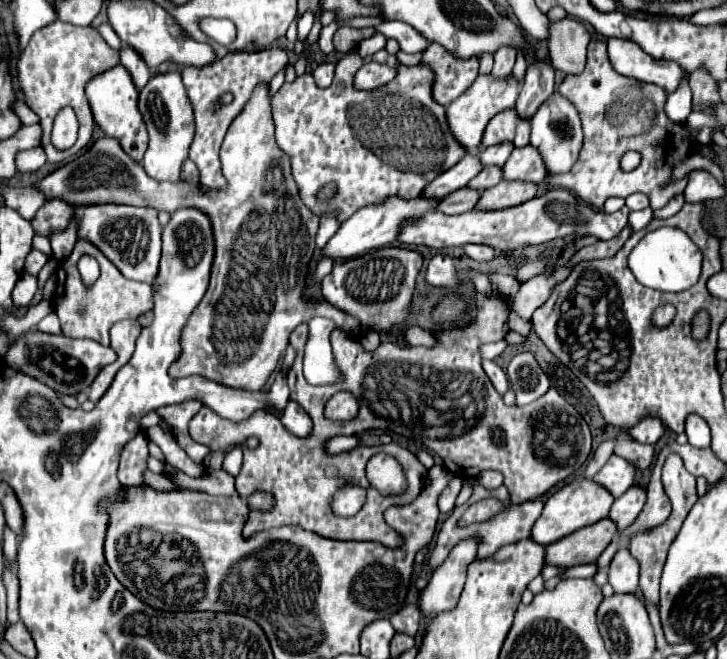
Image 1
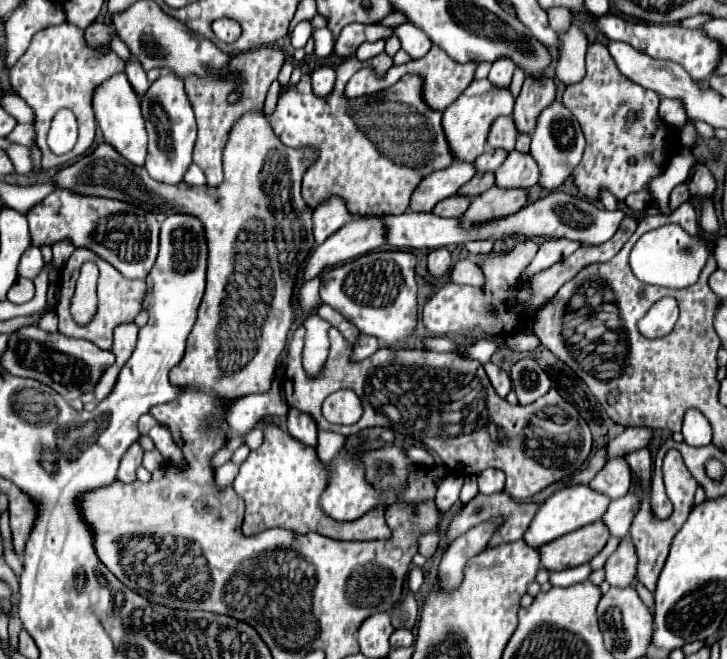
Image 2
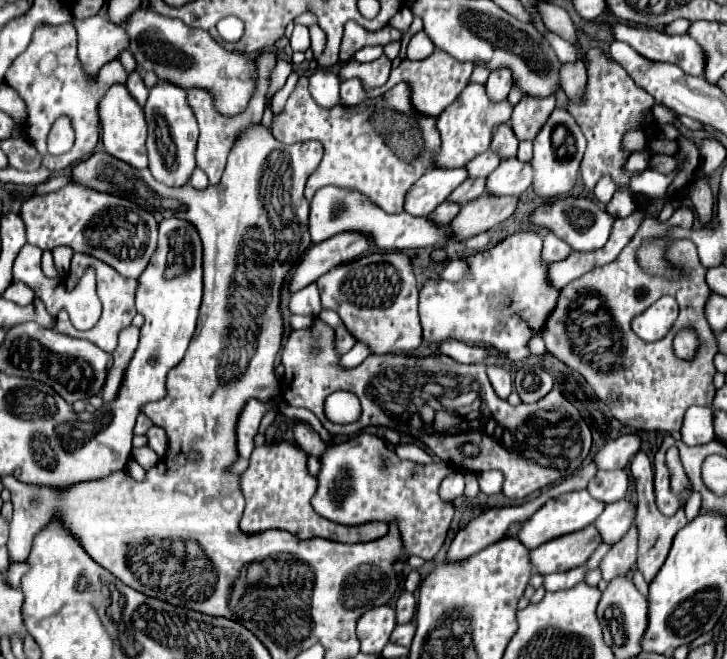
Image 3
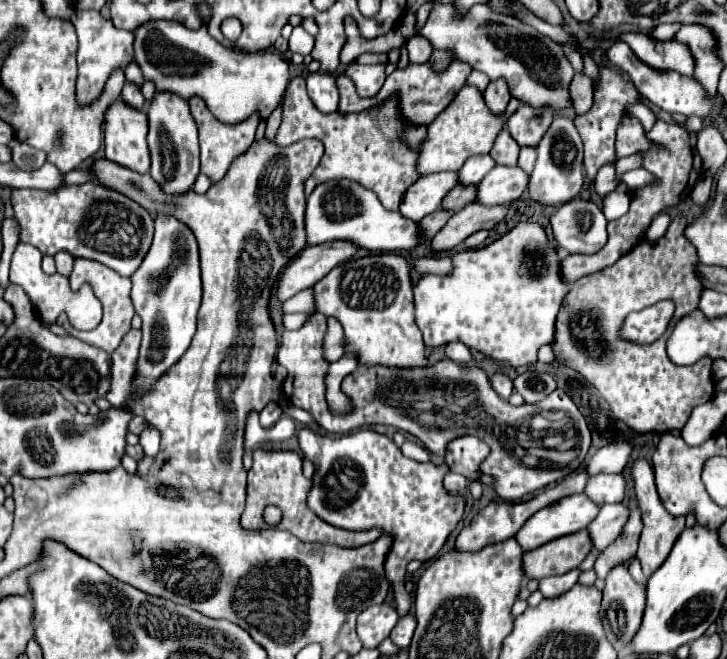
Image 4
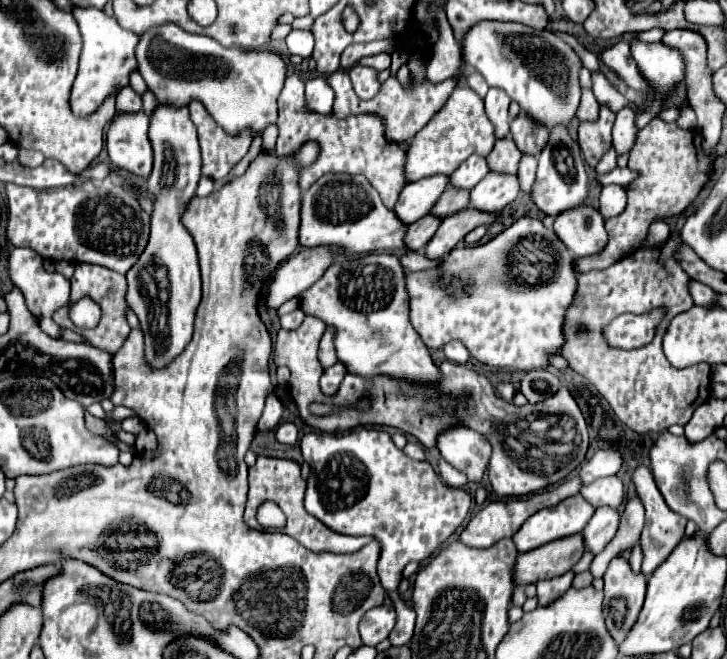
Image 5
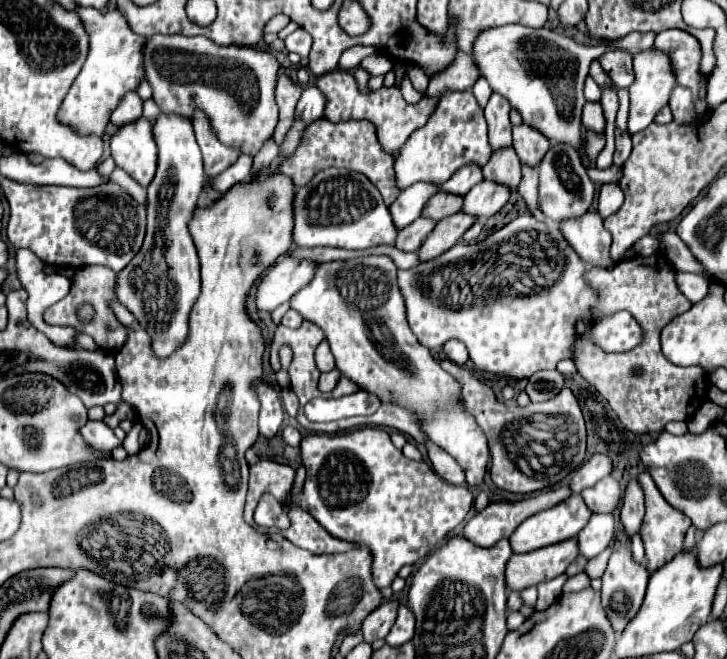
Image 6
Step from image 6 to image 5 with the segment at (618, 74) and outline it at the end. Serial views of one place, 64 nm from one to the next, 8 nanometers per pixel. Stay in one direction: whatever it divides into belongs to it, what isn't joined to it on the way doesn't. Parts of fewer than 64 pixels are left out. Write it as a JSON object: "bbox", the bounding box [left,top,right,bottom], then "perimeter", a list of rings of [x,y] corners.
{"bbox":[602,42,642,90],"perimeter":[[[618,42],[602,52],[602,62],[612,68],[630,88],[642,90],[642,74],[638,74],[638,66],[634,66],[634,58],[630,54],[628,42]]]}

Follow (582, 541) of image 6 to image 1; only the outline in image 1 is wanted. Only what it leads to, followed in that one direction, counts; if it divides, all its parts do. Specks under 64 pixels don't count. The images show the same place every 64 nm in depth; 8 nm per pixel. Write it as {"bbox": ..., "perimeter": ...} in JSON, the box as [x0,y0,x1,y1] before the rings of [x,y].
{"bbox":[608,486,646,532],"perimeter":[[[632,486],[630,490],[626,490],[626,494],[616,498],[608,516],[618,524],[618,530],[622,532],[626,526],[630,526],[636,520],[644,504],[646,504],[646,488]]]}

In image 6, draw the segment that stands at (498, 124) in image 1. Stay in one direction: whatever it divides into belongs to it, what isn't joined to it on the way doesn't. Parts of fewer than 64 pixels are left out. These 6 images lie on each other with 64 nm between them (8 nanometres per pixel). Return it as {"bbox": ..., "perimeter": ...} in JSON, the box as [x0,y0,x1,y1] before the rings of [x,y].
{"bbox":[482,146,522,190],"perimeter":[[[506,146],[506,150],[494,150],[482,170],[484,170],[484,178],[506,184],[512,190],[516,190],[522,178],[520,162],[518,162],[518,154],[514,154],[514,146]]]}

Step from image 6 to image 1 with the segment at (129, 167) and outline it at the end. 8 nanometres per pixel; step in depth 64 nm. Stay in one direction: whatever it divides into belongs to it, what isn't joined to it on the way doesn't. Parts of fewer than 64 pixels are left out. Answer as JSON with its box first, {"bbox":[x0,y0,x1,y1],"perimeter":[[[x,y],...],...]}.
{"bbox":[86,64,148,162],"perimeter":[[[118,64],[106,70],[106,74],[98,74],[98,78],[90,78],[90,82],[86,84],[86,96],[92,106],[94,122],[104,130],[106,136],[116,138],[122,144],[122,148],[136,162],[140,162],[148,147],[148,132],[138,112],[138,88],[134,86],[134,82],[130,82],[130,74],[126,74],[126,68]]]}

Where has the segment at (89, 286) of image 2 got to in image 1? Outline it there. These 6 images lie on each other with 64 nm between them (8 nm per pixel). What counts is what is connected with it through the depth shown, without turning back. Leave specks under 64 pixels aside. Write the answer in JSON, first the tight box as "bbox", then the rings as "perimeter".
{"bbox":[78,256,98,284],"perimeter":[[[82,256],[80,260],[78,260],[78,270],[80,270],[80,274],[82,274],[82,280],[84,280],[84,284],[92,284],[92,282],[96,282],[96,278],[98,278],[98,262],[96,262],[96,258],[90,258],[90,256]]]}

